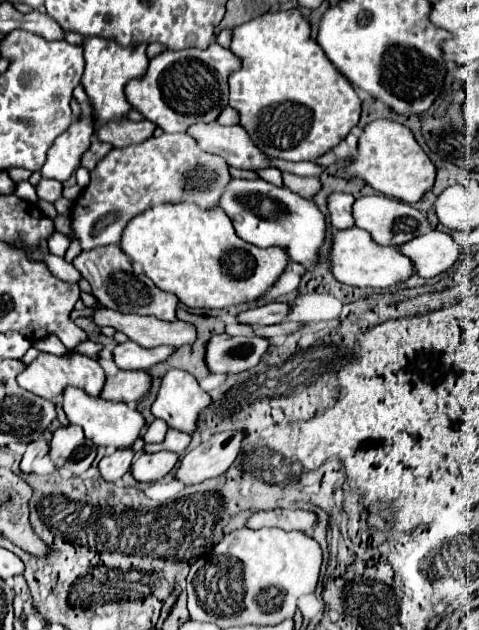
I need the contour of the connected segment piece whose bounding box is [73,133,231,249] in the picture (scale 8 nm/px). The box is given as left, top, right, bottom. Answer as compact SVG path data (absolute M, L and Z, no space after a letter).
M187 133L149 137L143 143L109 151L91 171L91 183L73 203L73 229L83 249L119 243L125 225L155 205L195 203L201 209L219 207L219 197L229 181L229 163L221 155L203 151Z

